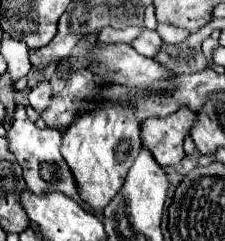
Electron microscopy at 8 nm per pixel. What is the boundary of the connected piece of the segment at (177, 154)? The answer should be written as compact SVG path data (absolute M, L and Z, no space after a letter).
M179 109L167 117L151 117L143 121L143 145L155 153L155 161L163 167L179 163L183 153L183 141L191 133L197 115L187 109Z

